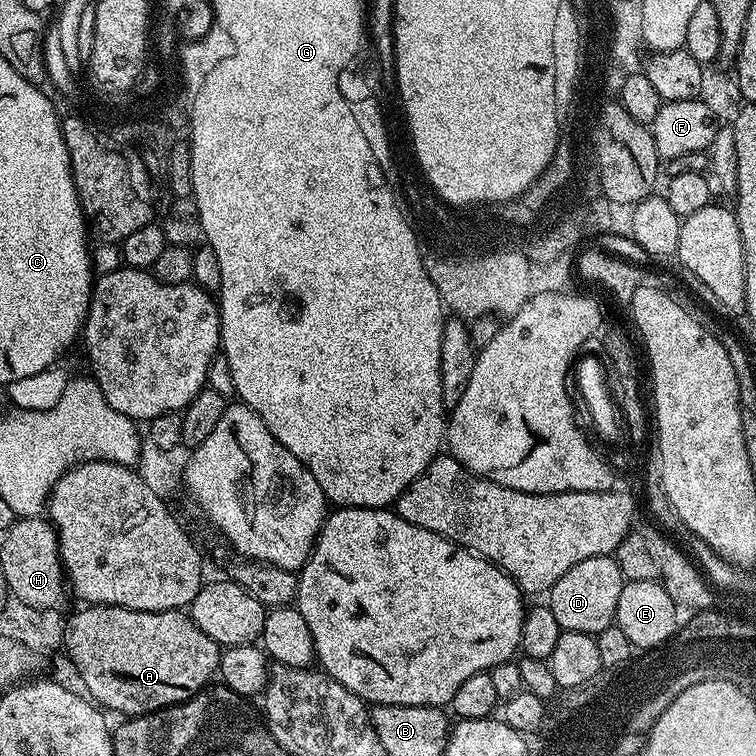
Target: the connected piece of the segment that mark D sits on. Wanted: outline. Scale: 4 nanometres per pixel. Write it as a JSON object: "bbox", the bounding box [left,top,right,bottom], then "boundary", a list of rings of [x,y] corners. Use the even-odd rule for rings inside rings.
{"bbox":[546,555,625,636],"boundary":[[[615,555],[586,558],[586,562],[578,562],[578,566],[570,566],[558,582],[547,593],[546,603],[554,610],[554,618],[558,618],[558,626],[566,632],[581,632],[596,636],[602,630],[613,627],[618,597],[625,586],[622,570],[618,570]]]}

